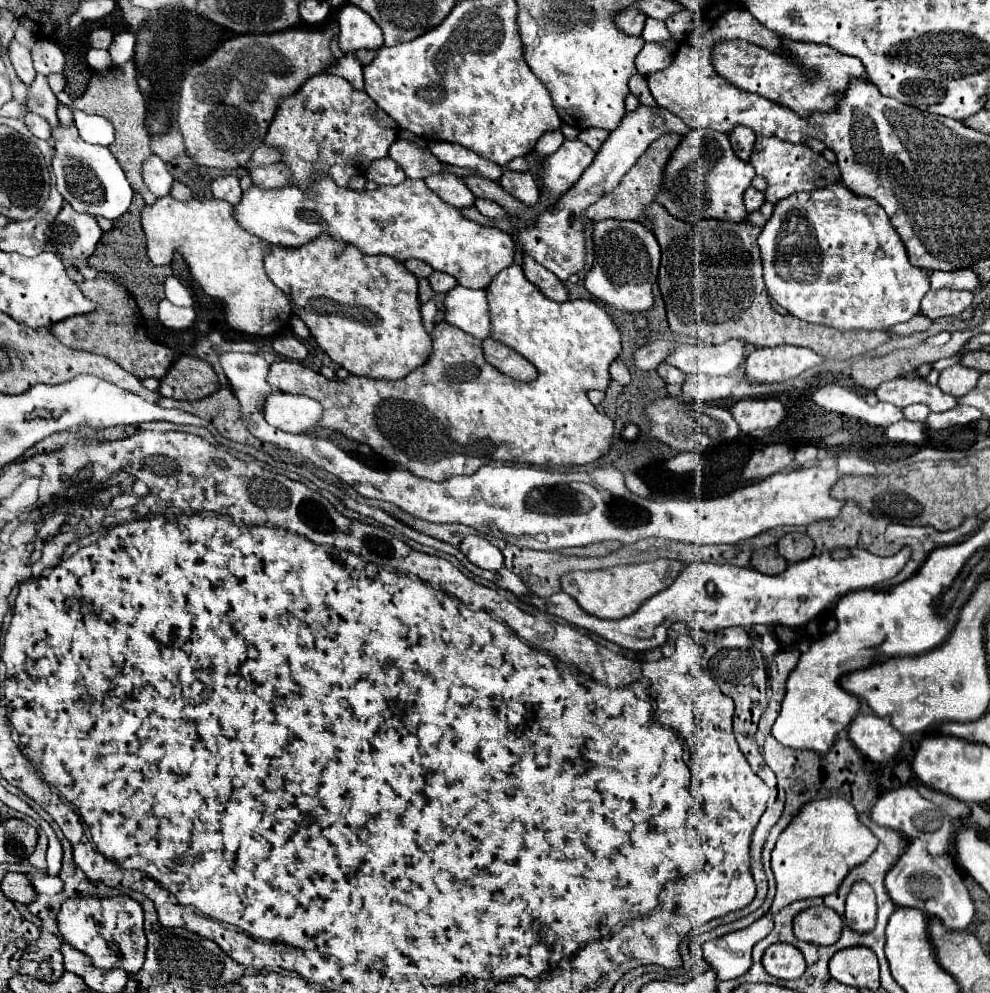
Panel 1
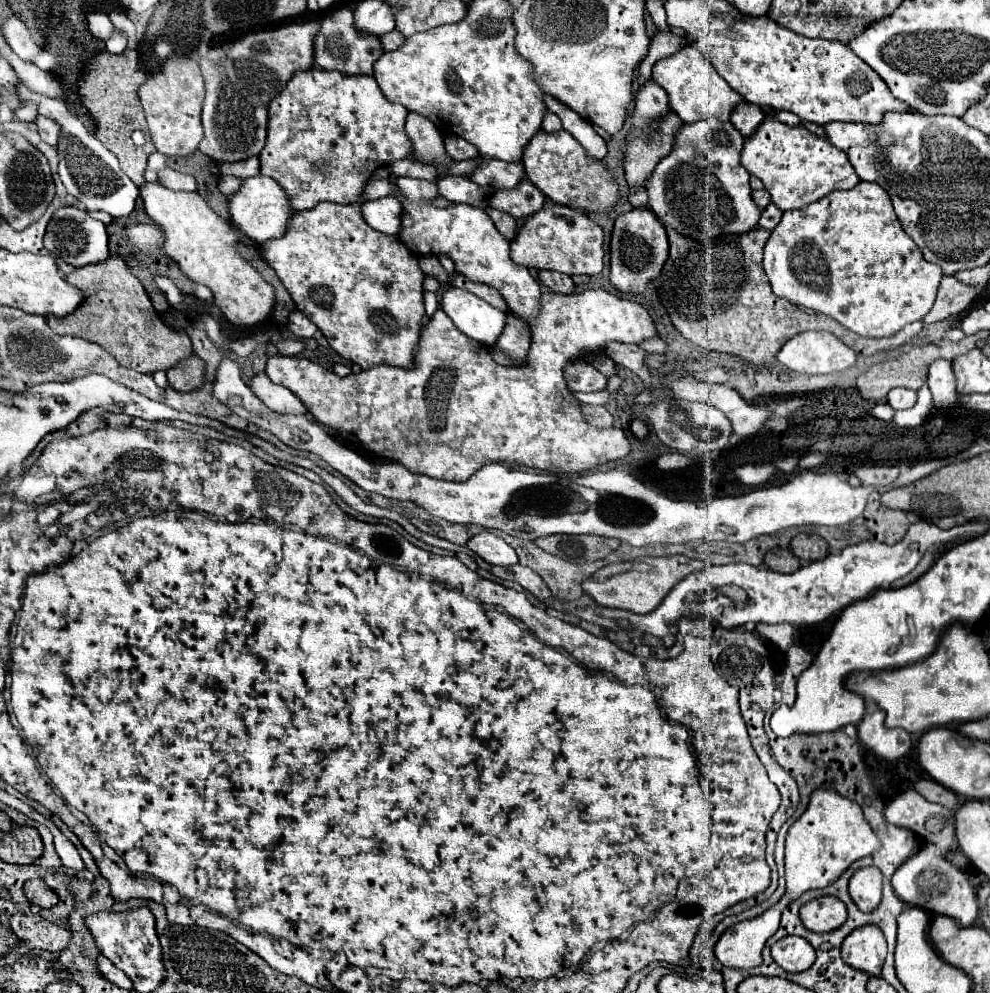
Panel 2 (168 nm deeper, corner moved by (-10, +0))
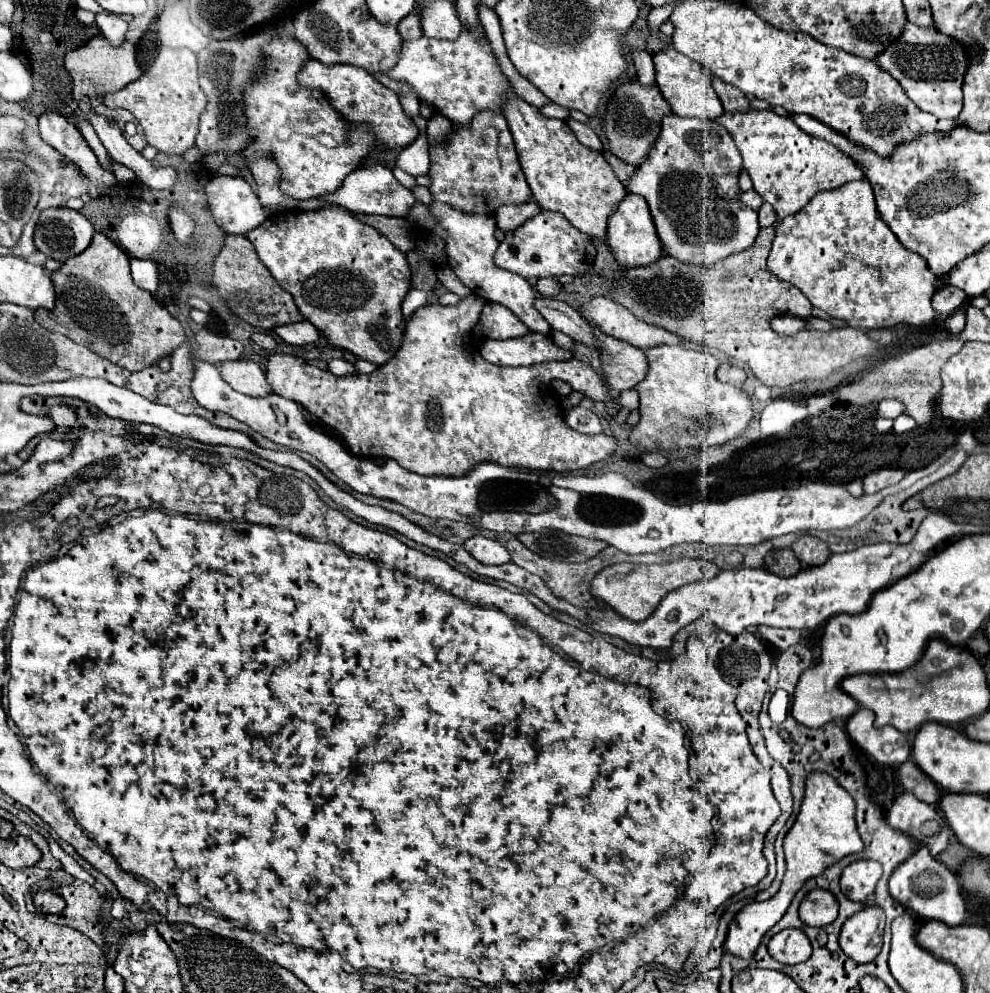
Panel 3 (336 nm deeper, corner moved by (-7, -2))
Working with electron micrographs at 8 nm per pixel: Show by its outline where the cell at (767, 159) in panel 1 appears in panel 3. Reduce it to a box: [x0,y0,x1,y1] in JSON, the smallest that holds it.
[716,108,866,222]

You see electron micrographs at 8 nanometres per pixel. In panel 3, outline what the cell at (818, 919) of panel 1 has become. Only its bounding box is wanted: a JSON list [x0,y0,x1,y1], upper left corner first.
[800,888,838,926]

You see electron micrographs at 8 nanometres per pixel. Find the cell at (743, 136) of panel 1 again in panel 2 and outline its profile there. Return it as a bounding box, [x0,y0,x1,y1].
[731,104,765,138]

